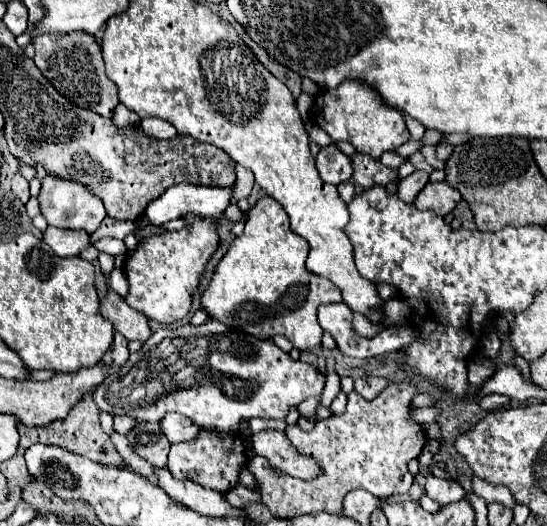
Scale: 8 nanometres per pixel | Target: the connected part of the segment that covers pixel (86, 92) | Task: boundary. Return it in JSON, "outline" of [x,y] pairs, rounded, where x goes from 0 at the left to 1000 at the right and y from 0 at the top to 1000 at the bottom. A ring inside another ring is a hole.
{"outline":[[[133,59],[133,63],[86,63],[60,74],[64,86],[64,124],[90,150],[90,158],[141,203],[174,211],[188,222],[207,222],[207,211],[218,196],[214,162],[192,143],[192,124],[185,108],[185,86],[166,63]]]}

